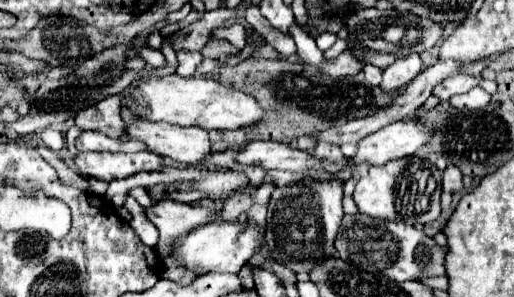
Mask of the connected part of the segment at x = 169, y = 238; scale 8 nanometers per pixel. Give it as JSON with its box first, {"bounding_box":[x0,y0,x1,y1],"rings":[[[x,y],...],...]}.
{"bounding_box":[146,200,222,260],"rings":[[[162,200],[160,204],[152,204],[150,208],[146,208],[146,216],[150,218],[150,222],[160,230],[160,240],[158,240],[155,250],[161,260],[169,256],[172,244],[186,236],[190,230],[202,226],[202,224],[210,224],[210,222],[222,222],[220,214],[212,208],[204,208],[204,206],[188,206],[182,202],[170,202],[170,200]]]}

